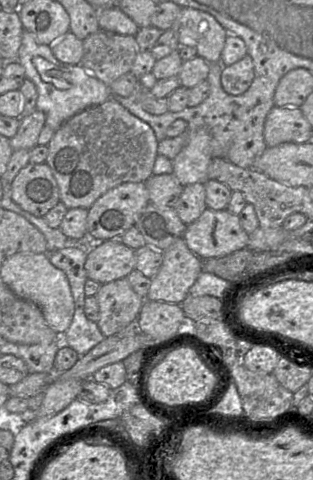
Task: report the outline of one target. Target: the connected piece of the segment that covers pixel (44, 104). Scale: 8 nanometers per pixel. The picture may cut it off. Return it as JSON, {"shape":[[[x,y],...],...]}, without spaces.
{"shape":[[[23,31],[17,61],[24,67],[26,77],[36,85],[37,109],[45,114],[45,125],[57,130],[78,112],[99,105],[111,98],[110,87],[88,72],[81,64],[71,65],[59,61],[51,46],[39,43],[34,35]]]}

